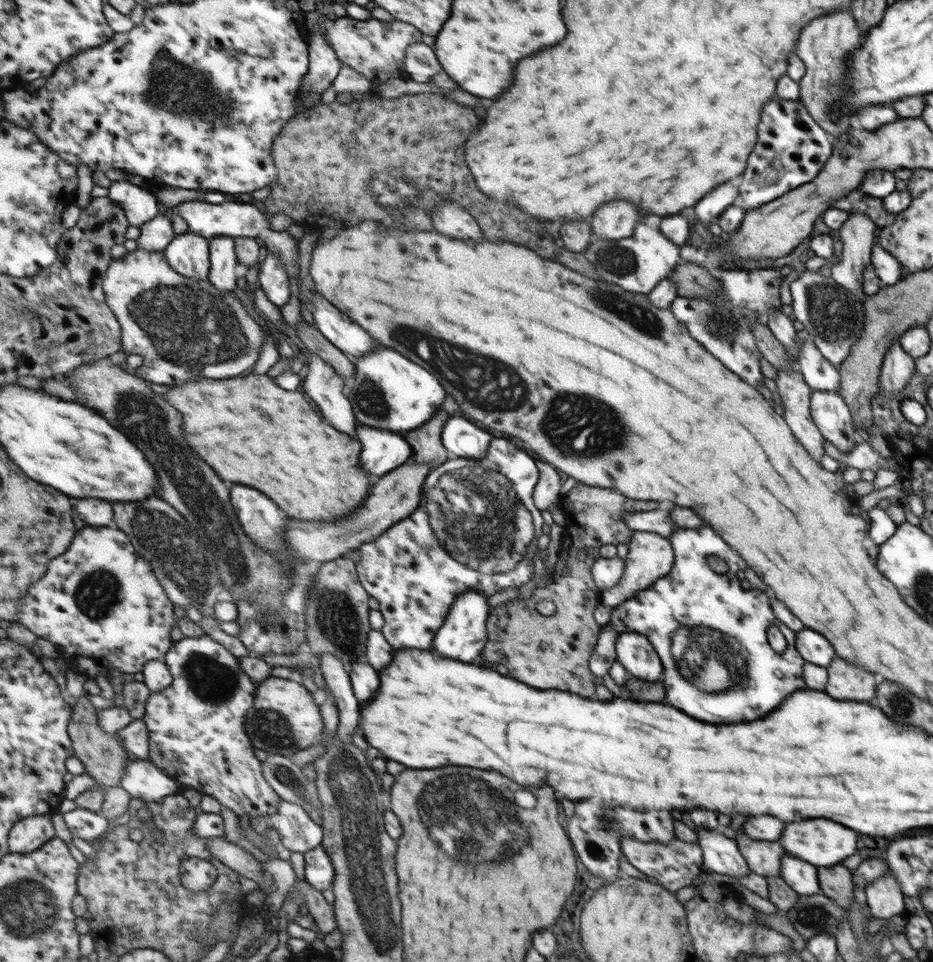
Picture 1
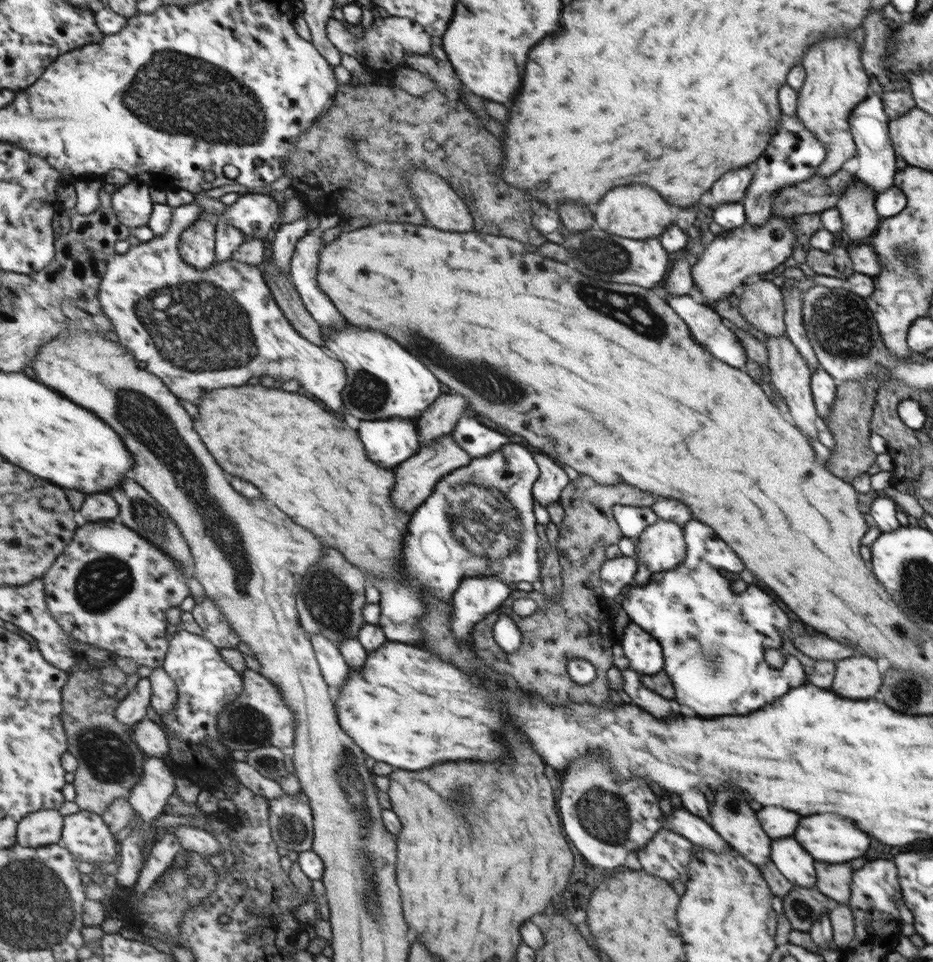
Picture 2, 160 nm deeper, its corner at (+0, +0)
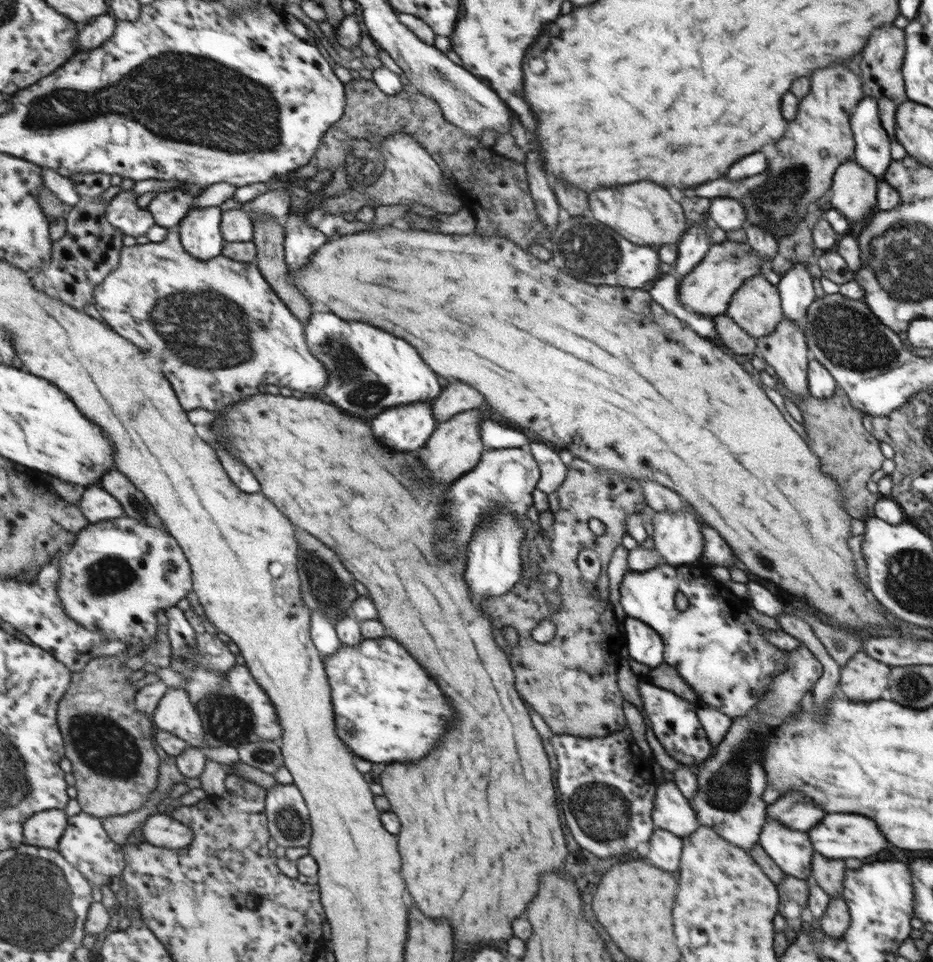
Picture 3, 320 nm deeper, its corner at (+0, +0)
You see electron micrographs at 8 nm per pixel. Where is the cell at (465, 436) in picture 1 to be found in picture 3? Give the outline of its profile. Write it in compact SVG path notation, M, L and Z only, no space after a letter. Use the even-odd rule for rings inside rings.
M487 418L481 422L481 435L486 450L520 448L529 446L526 434Z

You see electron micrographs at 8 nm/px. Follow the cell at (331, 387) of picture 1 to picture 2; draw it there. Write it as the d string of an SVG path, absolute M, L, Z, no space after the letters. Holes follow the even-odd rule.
M196 201L180 205L175 208L173 224L168 234L160 238L154 237L152 241L131 247L127 253L116 254L111 258L101 289L101 303L115 324L122 346L128 348L136 359L145 362L145 369L162 378L176 396L186 398L194 404L212 388L216 390L246 386L252 378L272 374L277 380L297 379L311 397L338 412L347 412L343 395L349 377L346 365L308 340L292 324L258 265L232 258L223 263L217 260L210 270L198 270L199 268L185 261L180 254L180 239L204 212L202 205Z

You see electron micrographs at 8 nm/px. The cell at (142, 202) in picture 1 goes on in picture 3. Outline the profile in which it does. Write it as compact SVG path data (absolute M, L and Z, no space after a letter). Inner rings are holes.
M132 190L120 192L110 202L108 217L112 225L127 236L145 236L156 226L156 220L150 208L140 204L140 196L134 195Z

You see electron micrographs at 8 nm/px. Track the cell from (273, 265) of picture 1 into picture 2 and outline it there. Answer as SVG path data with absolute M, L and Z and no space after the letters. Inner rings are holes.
M308 218L299 219L292 224L285 224L277 232L273 245L273 255L275 256L275 265L282 270L284 274L291 276L292 261L296 254L300 240L308 236L310 230L310 220Z

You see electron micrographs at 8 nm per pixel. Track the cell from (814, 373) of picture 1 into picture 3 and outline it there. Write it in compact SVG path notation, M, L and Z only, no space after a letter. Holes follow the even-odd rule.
M807 262L796 263L779 281L785 318L796 324L804 322L808 307L817 299Z

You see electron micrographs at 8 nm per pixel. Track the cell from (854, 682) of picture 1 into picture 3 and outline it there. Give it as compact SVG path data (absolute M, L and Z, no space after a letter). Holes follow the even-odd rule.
M858 651L841 668L839 685L852 701L876 700L886 690L888 676L892 676L890 665Z

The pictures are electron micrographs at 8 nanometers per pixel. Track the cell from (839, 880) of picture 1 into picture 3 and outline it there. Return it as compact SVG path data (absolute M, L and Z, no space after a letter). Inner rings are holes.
M816 852L812 864L812 879L830 898L841 896L846 865L843 860L826 858Z

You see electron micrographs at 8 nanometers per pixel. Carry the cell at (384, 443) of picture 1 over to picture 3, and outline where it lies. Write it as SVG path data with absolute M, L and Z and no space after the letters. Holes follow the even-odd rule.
M424 401L387 408L372 422L376 424L376 436L388 440L392 448L400 448L400 452L422 449L437 429L433 403Z

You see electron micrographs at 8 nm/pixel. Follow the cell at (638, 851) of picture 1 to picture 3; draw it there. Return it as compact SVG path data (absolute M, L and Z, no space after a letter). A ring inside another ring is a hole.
M655 828L650 838L650 851L644 860L672 873L682 866L683 838L672 832Z

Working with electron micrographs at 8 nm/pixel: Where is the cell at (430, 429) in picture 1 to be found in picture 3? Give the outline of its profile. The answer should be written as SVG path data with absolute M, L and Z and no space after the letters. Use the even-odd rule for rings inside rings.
M450 380L448 386L444 387L433 403L433 414L440 422L446 422L454 415L471 411L485 404L485 396L477 389Z

